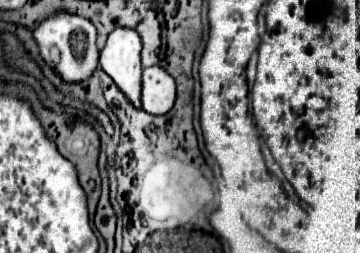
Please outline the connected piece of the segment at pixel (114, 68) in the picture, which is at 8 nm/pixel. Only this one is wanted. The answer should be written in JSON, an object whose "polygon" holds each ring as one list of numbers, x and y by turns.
{"polygon":[[117,27,101,51,101,69,115,81,127,101,141,109,141,39,137,31]]}

